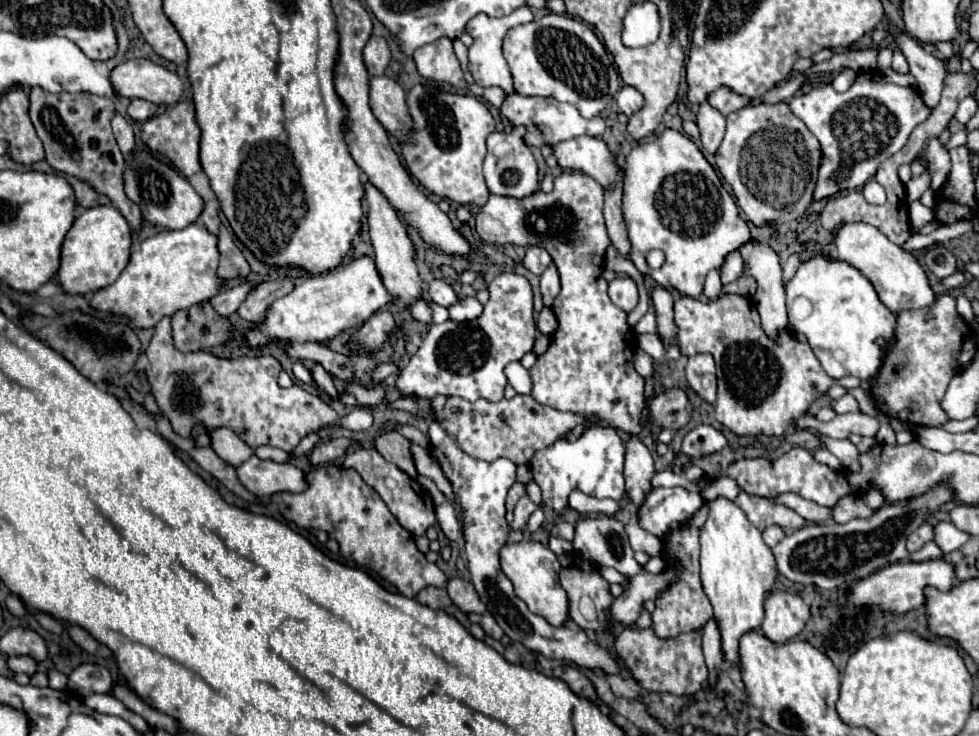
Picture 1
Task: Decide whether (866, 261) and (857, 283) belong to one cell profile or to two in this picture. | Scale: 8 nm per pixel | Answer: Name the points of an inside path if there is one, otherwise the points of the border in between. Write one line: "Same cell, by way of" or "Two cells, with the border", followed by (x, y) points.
Two cells, with the border (836, 259), (848, 262), (851, 266), (857, 268), (873, 284), (881, 302), (896, 315)

